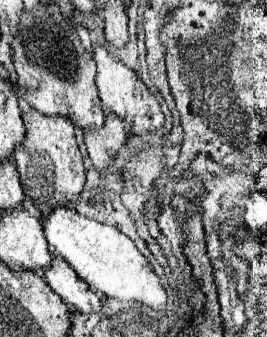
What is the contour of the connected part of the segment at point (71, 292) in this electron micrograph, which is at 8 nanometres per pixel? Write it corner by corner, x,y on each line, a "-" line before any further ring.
54,256
52,268
46,270
46,280
50,288
68,304
70,310
82,312
82,314
102,312
104,302
98,298
96,292
90,292
88,284
82,284
82,280
66,264
66,260

